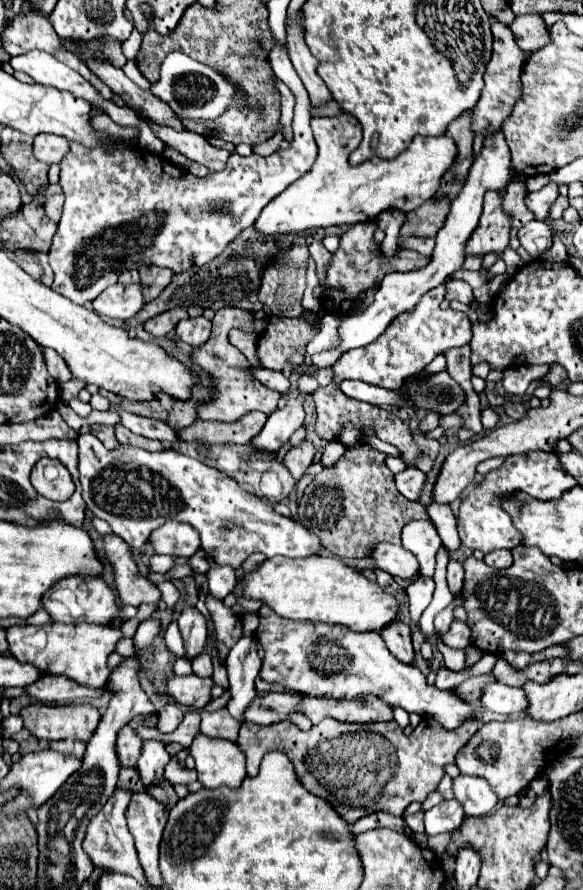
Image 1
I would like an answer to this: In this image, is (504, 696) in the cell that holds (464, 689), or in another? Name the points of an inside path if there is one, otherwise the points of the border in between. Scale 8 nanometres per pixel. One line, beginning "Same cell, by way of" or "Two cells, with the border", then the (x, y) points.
Two cells, with the border (478, 702), (478, 700), (483, 696), (483, 691), (486, 690), (486, 686), (496, 682)

